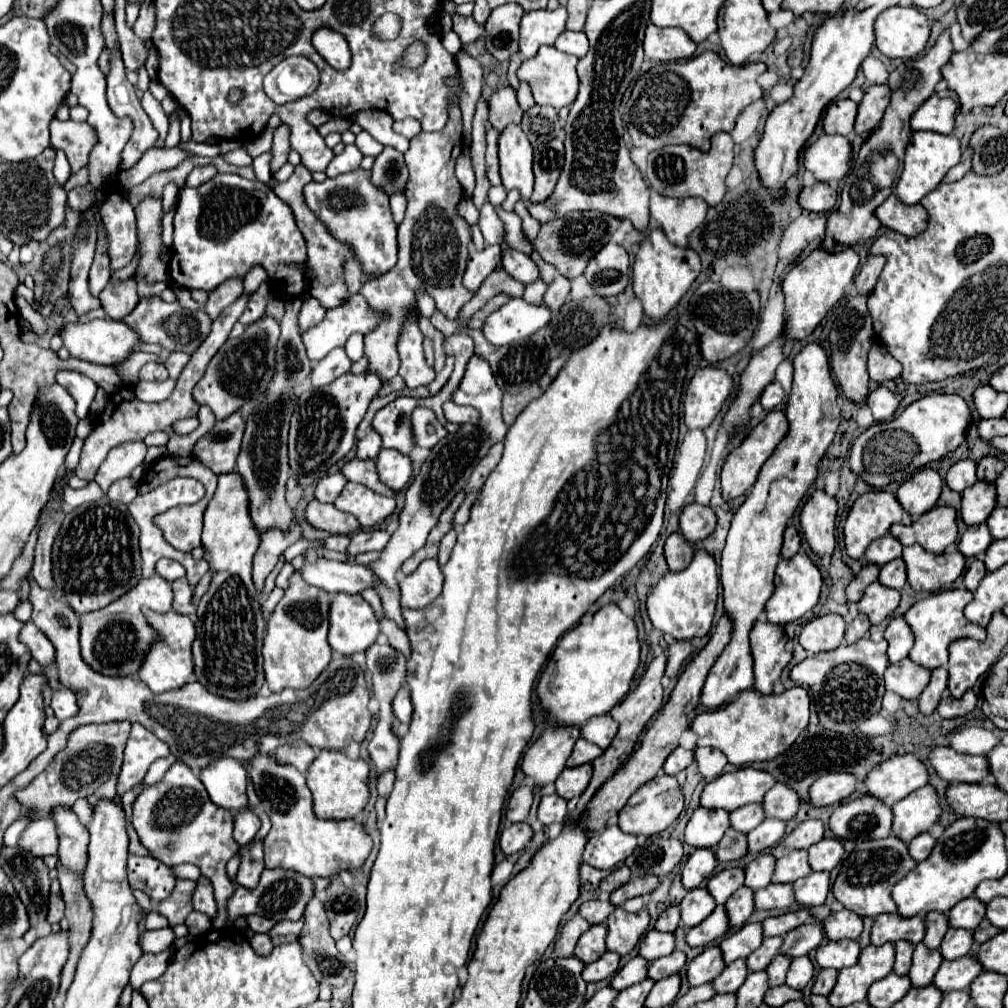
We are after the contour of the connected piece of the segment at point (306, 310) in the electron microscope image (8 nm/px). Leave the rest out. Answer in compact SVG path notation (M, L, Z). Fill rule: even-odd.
M308 299L302 309L300 309L300 315L298 315L298 327L300 327L300 335L306 333L308 329L316 327L326 315L326 309L316 301L316 299Z

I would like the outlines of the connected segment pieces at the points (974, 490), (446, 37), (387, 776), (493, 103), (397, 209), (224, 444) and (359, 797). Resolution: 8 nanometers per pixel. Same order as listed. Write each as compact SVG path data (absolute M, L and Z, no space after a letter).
M976 481L962 493L962 519L968 525L980 525L996 507L996 487Z
M453 30L448 33L442 34L441 42L442 45L446 48L446 50L453 56L455 56L462 47L462 43L458 35Z
M394 771L384 773L378 781L378 797L388 797L388 793L392 791L392 783L394 783Z
M502 87L490 97L490 123L494 129L502 131L508 123L520 123L522 109L516 101L516 91L512 87Z
M392 193L390 195L390 207L392 207L392 213L394 213L394 221L400 223L404 219L404 211L406 211L404 193Z
M240 411L232 413L224 421L216 421L212 431L202 435L192 449L192 455L214 475L232 473L244 435L244 419Z
M320 751L316 761L308 767L306 781L314 797L314 813L318 819L352 819L368 803L370 791L366 785L368 765L362 759L348 759L344 751Z

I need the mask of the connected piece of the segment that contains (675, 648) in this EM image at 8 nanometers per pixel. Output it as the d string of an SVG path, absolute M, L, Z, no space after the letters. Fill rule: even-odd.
M670 639L668 643L668 661L666 661L666 677L678 677L684 663L692 657L694 647L690 641L676 641Z

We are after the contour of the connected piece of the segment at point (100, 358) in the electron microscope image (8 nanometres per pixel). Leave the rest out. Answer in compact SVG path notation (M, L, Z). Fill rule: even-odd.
M94 319L90 323L68 323L60 329L60 337L70 357L100 365L118 365L130 355L130 351L136 349L136 345L140 345L136 333L124 321L112 321L112 319Z

